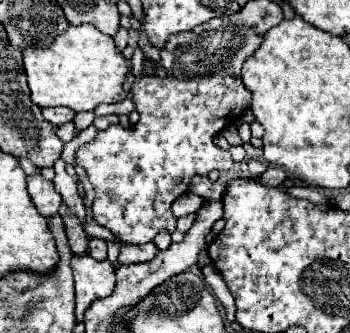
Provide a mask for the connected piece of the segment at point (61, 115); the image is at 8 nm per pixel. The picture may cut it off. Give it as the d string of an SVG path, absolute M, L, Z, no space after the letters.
M48 107L48 109L42 109L42 115L52 125L64 125L68 121L74 121L76 113L72 109L64 109L64 107Z

